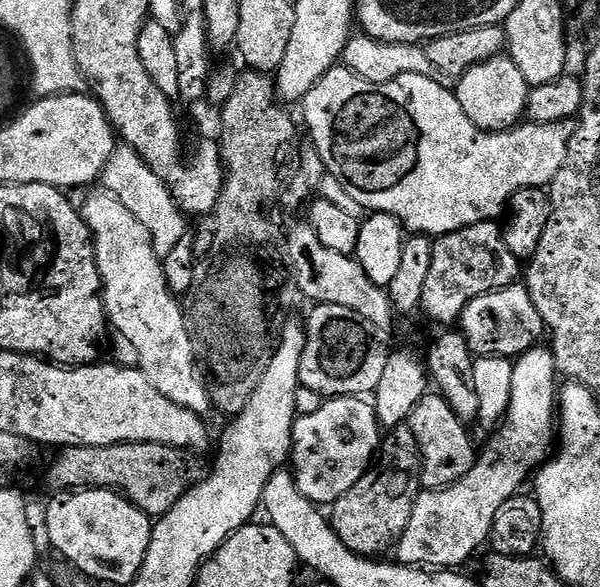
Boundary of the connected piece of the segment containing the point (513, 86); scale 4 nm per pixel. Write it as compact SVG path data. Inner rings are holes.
M507 55L491 57L489 61L467 69L455 82L454 92L458 103L462 103L462 111L466 111L466 119L470 119L470 123L474 123L474 127L483 133L515 129L525 120L528 112L530 86L522 76L522 71L518 71L516 64Z

